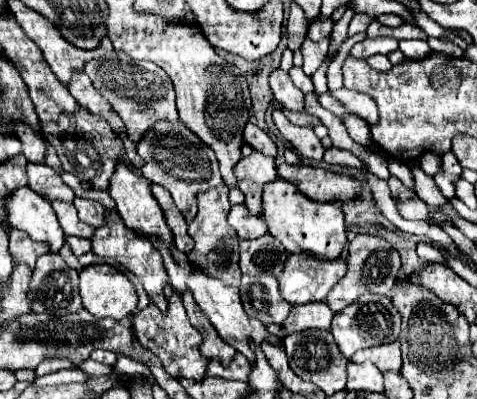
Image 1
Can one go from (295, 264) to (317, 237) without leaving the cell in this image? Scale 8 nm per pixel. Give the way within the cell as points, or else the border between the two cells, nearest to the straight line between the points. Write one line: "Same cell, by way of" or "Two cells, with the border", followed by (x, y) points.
Two cells, with the border (287, 254), (307, 253), (311, 256), (323, 260), (333, 261), (339, 259), (341, 257), (341, 254), (346, 250)

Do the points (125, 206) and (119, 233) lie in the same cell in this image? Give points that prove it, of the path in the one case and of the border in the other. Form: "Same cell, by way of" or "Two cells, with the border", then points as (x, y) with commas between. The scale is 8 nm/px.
Two cells, with the border (116, 211), (116, 213), (118, 213), (118, 215), (121, 217), (121, 220), (124, 221), (124, 223), (133, 232), (136, 232), (137, 236), (146, 237)

